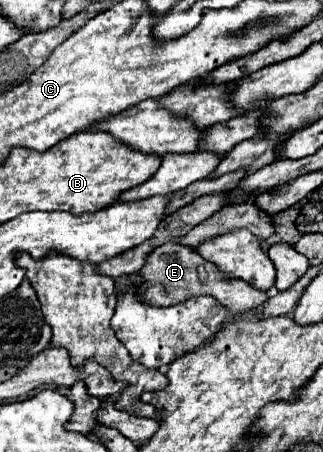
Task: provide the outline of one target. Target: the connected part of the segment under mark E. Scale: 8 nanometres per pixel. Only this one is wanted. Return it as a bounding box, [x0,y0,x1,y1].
[140,242,268,318]

